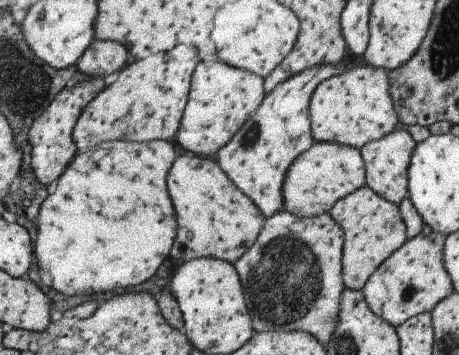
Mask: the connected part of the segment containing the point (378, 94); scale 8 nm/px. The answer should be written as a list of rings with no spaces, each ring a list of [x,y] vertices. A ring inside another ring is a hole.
[[[358,66],[353,67],[353,69],[345,70],[342,74],[337,74],[336,76],[330,77],[326,79],[324,82],[321,82],[317,89],[312,93],[310,104],[309,104],[309,115],[310,115],[310,126],[312,129],[312,134],[315,142],[335,142],[338,144],[343,144],[346,146],[351,146],[360,150],[367,142],[372,142],[385,135],[390,134],[393,129],[395,129],[395,125],[399,123],[400,119],[398,117],[398,113],[394,108],[394,103],[390,94],[389,89],[389,79],[388,79],[388,70],[384,70],[383,68],[373,67],[373,66]]]

